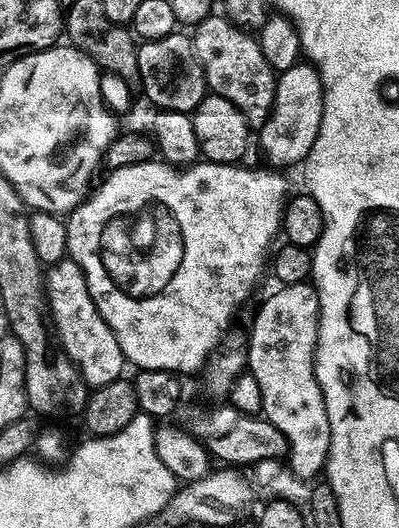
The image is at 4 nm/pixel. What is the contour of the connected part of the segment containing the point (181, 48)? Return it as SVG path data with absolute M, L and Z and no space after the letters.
M175 32L138 46L138 82L154 108L190 114L206 97L208 87L193 41L182 34Z

